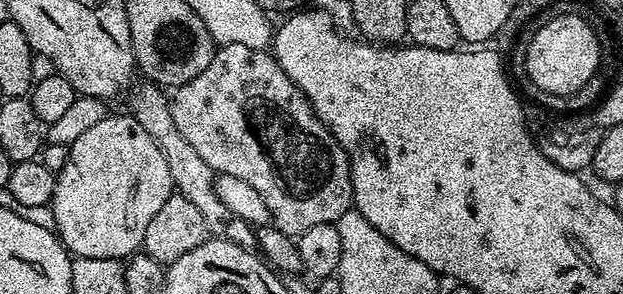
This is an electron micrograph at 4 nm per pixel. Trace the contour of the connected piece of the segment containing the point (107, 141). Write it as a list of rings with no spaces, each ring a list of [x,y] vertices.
[[[106,114],[103,122],[91,126],[75,142],[69,145],[67,166],[56,173],[52,210],[57,239],[74,257],[111,258],[124,261],[144,245],[147,226],[151,218],[162,208],[163,202],[174,195],[171,170],[167,170],[167,158],[156,140],[139,126],[131,114],[113,116]]]

